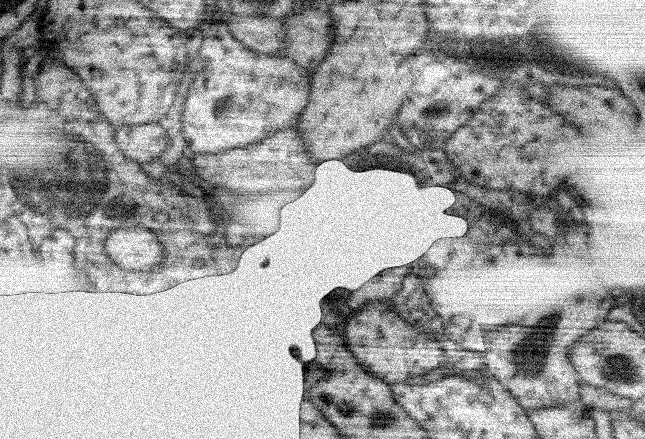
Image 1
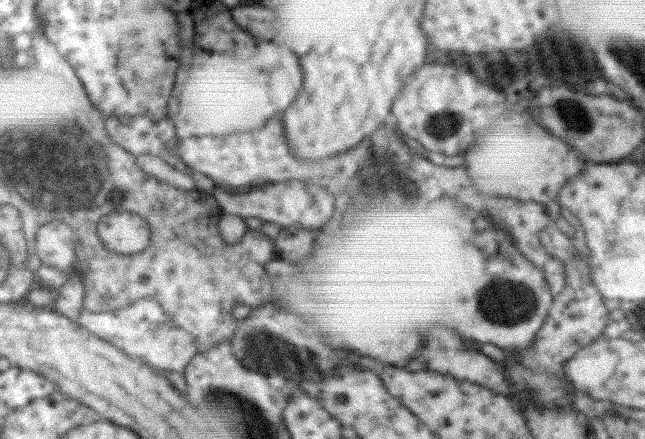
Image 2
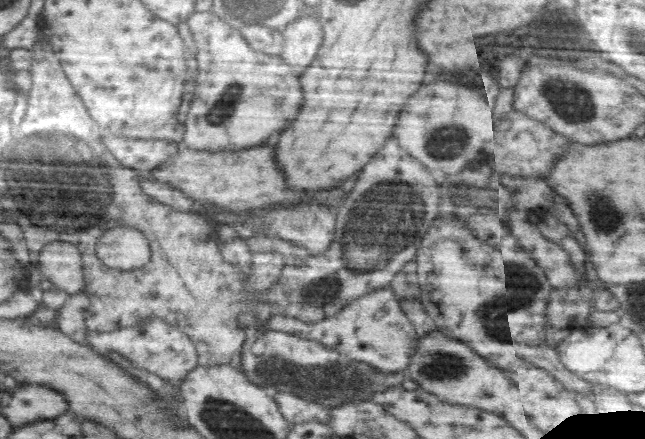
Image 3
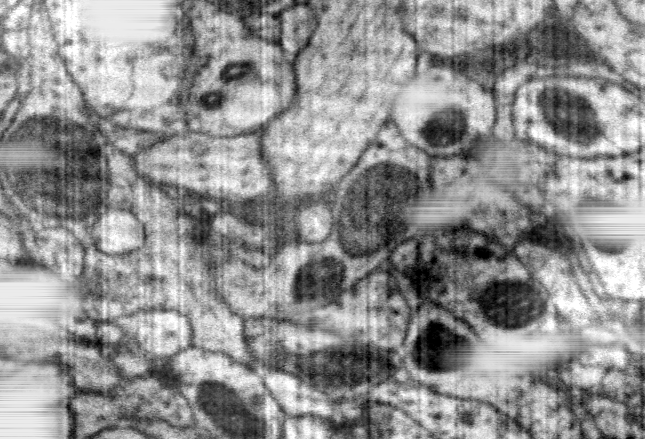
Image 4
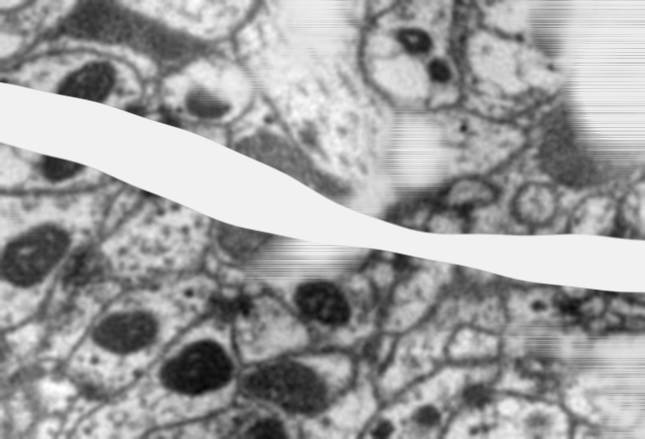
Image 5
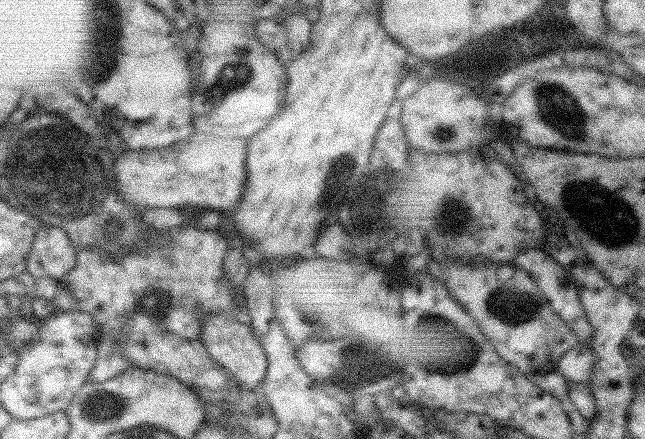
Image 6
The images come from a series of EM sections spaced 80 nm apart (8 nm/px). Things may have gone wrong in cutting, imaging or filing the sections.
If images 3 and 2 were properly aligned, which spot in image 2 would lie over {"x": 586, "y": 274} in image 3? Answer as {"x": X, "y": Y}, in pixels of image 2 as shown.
{"x": 589, "y": 290}

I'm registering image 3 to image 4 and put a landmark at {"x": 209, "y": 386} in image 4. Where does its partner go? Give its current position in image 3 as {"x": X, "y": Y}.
{"x": 212, "y": 402}

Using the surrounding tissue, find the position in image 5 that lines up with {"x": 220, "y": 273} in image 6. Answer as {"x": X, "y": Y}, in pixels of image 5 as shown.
{"x": 422, "y": 284}

